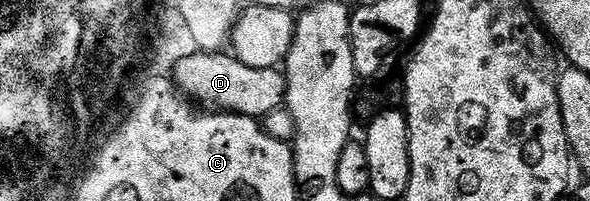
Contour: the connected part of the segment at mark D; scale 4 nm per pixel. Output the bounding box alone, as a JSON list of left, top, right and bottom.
[169,50,284,118]

